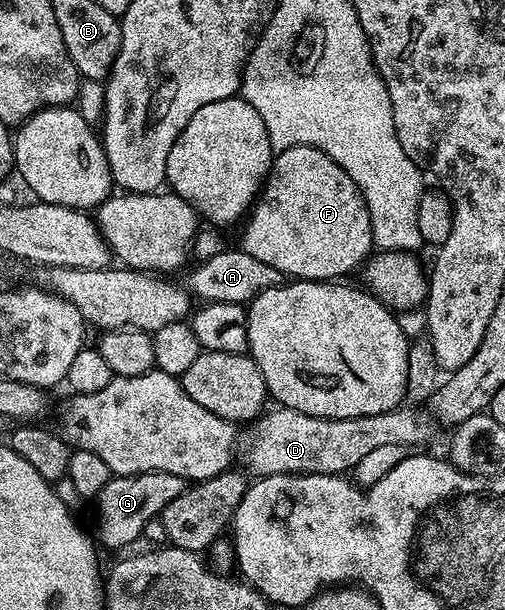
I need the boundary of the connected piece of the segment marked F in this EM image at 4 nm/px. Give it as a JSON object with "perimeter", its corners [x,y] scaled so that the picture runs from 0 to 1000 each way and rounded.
{"perimeter":[[[576,241],[541,259],[531,292],[487,364],[479,410],[586,461],[679,459],[679,451],[693,449],[705,436],[707,443],[741,411],[733,352],[711,310],[667,267],[620,241]]]}

